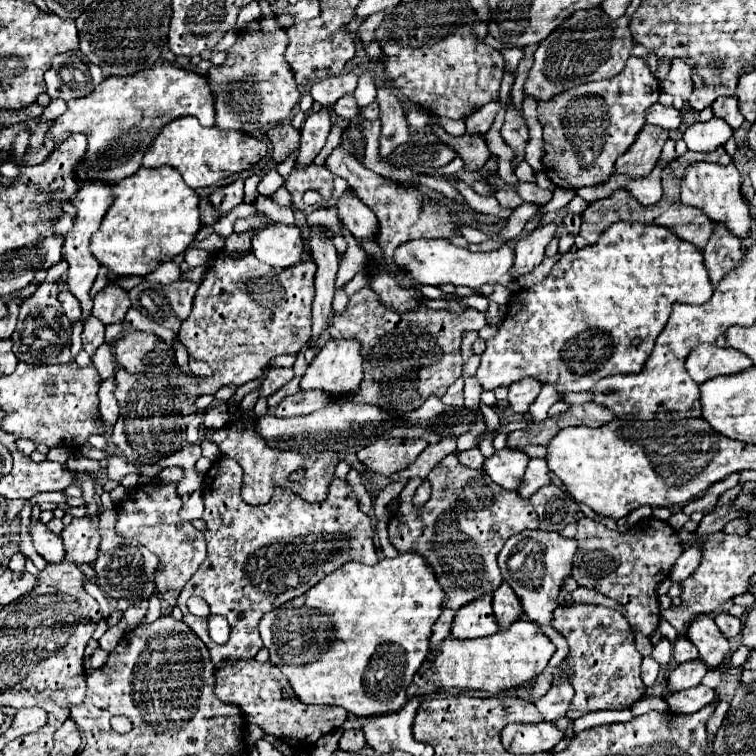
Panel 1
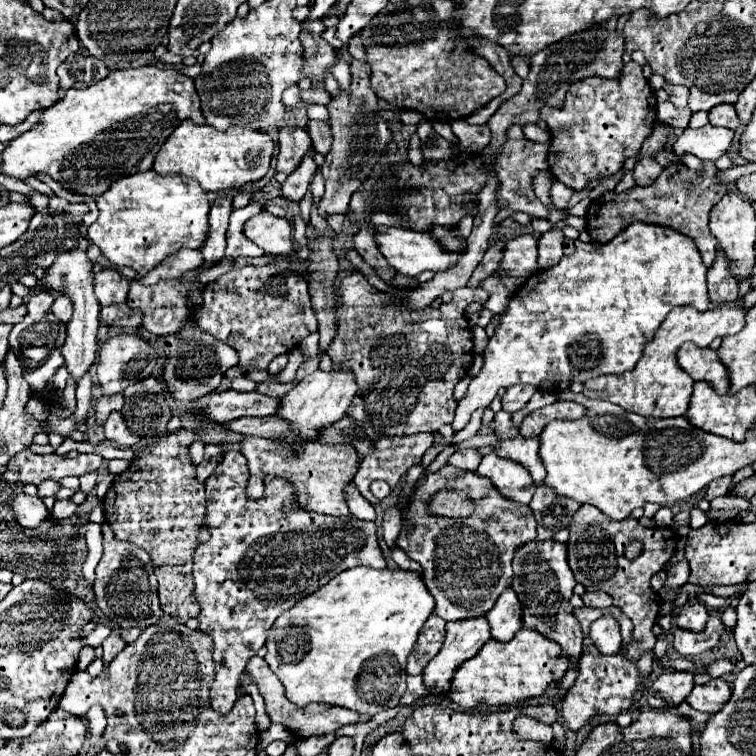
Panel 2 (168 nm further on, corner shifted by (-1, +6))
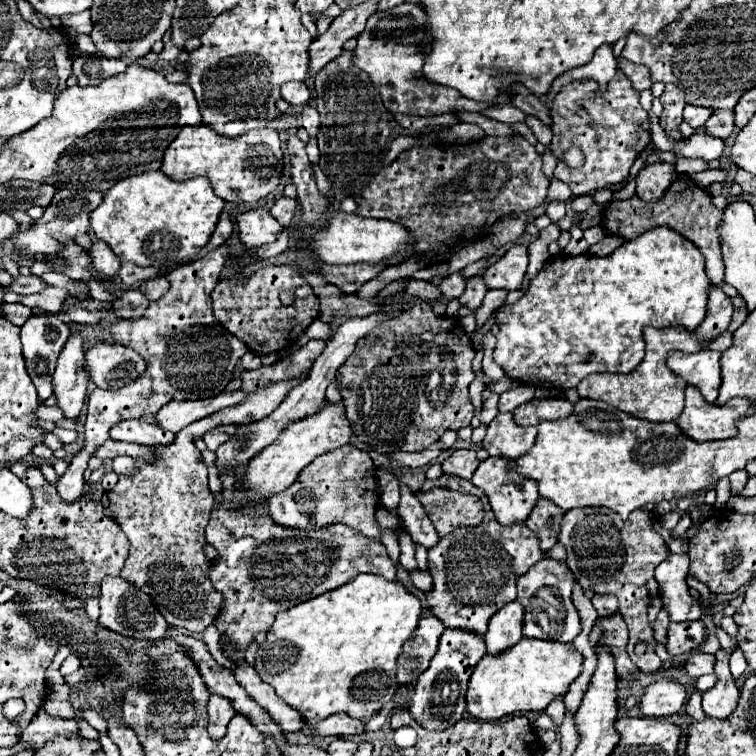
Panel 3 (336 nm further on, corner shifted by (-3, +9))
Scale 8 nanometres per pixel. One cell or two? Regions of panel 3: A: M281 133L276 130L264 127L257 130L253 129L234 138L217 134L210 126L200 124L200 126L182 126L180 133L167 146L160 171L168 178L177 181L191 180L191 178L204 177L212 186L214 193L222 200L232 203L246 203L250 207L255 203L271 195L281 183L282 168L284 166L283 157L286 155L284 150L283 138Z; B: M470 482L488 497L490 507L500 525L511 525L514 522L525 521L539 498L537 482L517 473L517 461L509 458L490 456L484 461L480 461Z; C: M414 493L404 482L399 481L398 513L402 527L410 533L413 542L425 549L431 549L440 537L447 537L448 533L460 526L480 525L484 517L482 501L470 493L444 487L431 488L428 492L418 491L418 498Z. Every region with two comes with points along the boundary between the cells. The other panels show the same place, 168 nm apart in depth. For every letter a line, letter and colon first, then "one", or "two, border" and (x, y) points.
A: one
B: one
C: two, border (419, 498), (427, 517), (440, 536)

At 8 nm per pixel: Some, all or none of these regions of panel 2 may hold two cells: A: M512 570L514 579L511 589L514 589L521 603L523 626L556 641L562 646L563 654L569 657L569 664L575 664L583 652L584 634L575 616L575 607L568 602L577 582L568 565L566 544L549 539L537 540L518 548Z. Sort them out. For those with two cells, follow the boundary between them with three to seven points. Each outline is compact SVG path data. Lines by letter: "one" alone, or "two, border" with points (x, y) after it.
A: one

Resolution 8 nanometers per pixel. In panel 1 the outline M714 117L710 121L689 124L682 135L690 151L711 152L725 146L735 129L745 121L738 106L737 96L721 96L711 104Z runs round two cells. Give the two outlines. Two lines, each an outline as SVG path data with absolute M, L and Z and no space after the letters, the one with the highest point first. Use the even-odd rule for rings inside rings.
M721 96L711 104L711 109L717 117L722 117L731 129L737 129L745 121L738 106L737 96Z
M714 116L710 121L689 124L682 135L686 146L690 151L711 152L717 147L725 146L728 139L733 136L734 129L729 127L722 117Z

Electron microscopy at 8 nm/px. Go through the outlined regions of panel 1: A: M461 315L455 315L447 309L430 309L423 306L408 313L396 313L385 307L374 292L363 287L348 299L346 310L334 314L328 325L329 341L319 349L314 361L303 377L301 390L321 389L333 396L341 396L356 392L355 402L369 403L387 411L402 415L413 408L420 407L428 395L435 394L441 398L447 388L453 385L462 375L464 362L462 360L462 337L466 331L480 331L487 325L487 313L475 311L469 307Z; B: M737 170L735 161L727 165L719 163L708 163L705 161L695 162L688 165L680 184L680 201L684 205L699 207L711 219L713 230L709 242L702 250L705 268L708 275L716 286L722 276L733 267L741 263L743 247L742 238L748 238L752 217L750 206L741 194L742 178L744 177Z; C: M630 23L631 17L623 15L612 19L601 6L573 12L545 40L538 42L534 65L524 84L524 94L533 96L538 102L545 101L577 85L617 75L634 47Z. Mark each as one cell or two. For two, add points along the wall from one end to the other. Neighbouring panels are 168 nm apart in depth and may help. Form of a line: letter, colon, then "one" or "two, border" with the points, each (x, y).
A: two, border (331, 338), (353, 337), (360, 344), (360, 354), (363, 360), (363, 377), (357, 392)
B: two, border (712, 222), (720, 221), (741, 238)
C: one

